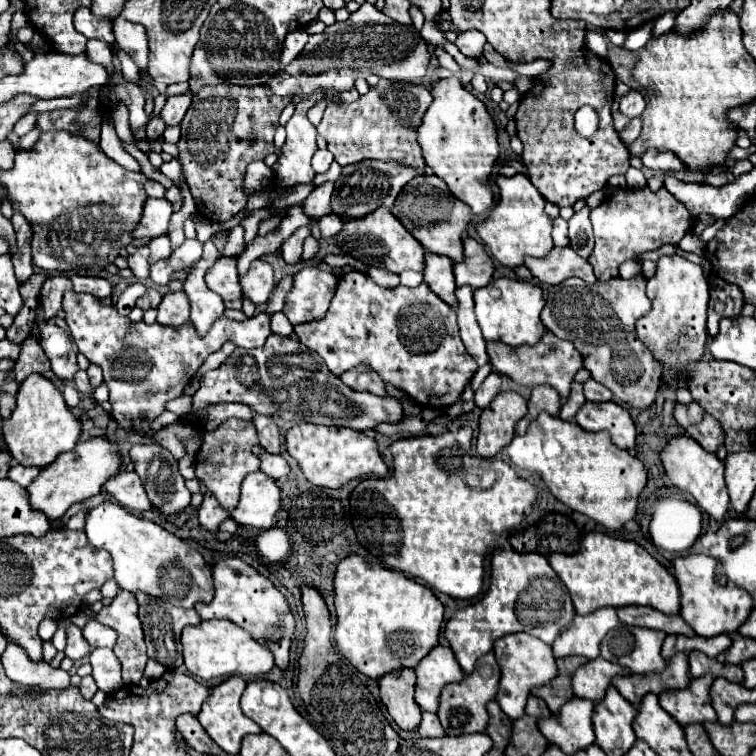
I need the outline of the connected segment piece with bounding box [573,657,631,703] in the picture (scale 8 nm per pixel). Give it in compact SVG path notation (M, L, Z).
M597 657L587 665L583 665L581 671L575 671L575 679L573 679L575 697L601 703L605 691L611 685L611 679L615 675L629 675L629 673L631 671L627 671L627 667L619 667L615 663L605 661L603 657Z

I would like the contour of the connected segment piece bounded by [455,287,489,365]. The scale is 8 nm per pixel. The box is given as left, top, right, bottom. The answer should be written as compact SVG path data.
M459 287L455 291L455 295L459 299L457 317L459 317L459 327L461 327L461 339L467 347L467 353L477 361L477 365L487 365L489 363L487 345L485 345L485 339L475 321L475 313L473 313L473 289Z

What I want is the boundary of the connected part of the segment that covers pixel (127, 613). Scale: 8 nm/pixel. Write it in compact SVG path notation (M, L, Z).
M119 591L111 605L103 607L99 613L93 613L89 607L83 609L87 619L97 619L103 625L113 625L119 633L115 655L123 665L123 681L127 685L137 685L143 677L147 653L143 641L141 621L137 617L137 603L135 597L127 591Z

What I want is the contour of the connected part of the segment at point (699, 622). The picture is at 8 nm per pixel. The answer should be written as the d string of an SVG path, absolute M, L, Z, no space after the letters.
M687 555L677 557L675 565L675 579L681 591L681 617L685 623L701 637L715 637L715 635L729 635L735 633L749 617L753 609L753 599L741 587L719 587L715 583L715 559L707 555Z

